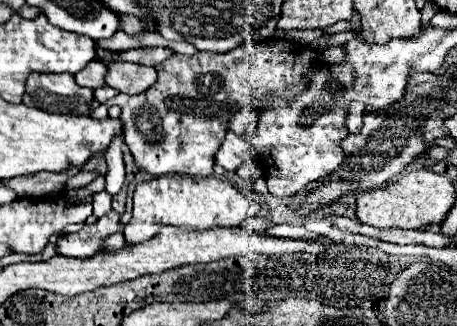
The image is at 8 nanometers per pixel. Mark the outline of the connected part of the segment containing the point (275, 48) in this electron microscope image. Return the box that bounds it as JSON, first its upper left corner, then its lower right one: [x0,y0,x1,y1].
[110,38,320,176]

